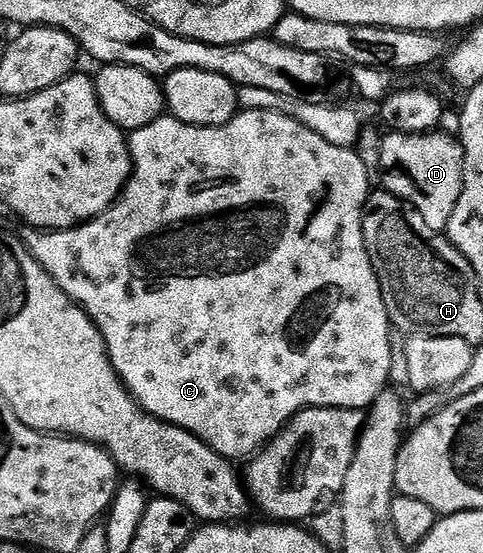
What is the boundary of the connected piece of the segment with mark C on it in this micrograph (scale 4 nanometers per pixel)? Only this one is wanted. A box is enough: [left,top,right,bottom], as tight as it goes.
[22,109,393,463]

